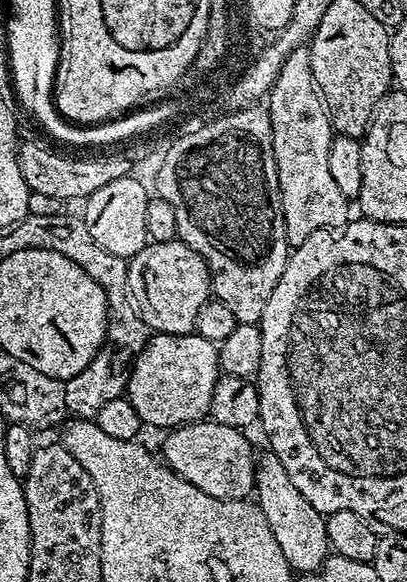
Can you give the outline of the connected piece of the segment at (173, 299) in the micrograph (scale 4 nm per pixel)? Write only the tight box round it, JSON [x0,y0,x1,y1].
[129,238,212,335]

